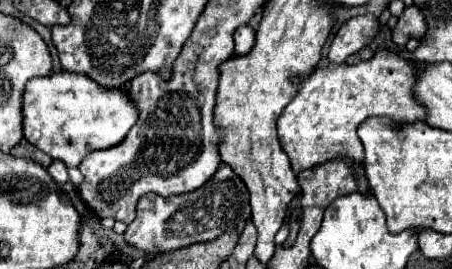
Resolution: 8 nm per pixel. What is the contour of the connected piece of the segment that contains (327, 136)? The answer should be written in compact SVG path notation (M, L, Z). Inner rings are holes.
M381 49L373 59L355 65L317 65L301 83L295 97L283 109L277 119L277 133L283 151L289 155L293 171L305 171L319 163L333 159L347 159L355 169L361 195L371 195L371 187L365 179L363 145L357 137L357 127L375 115L385 115L397 123L409 123L425 119L423 107L415 101L411 89L415 85L417 67L411 59L399 57L395 51Z

